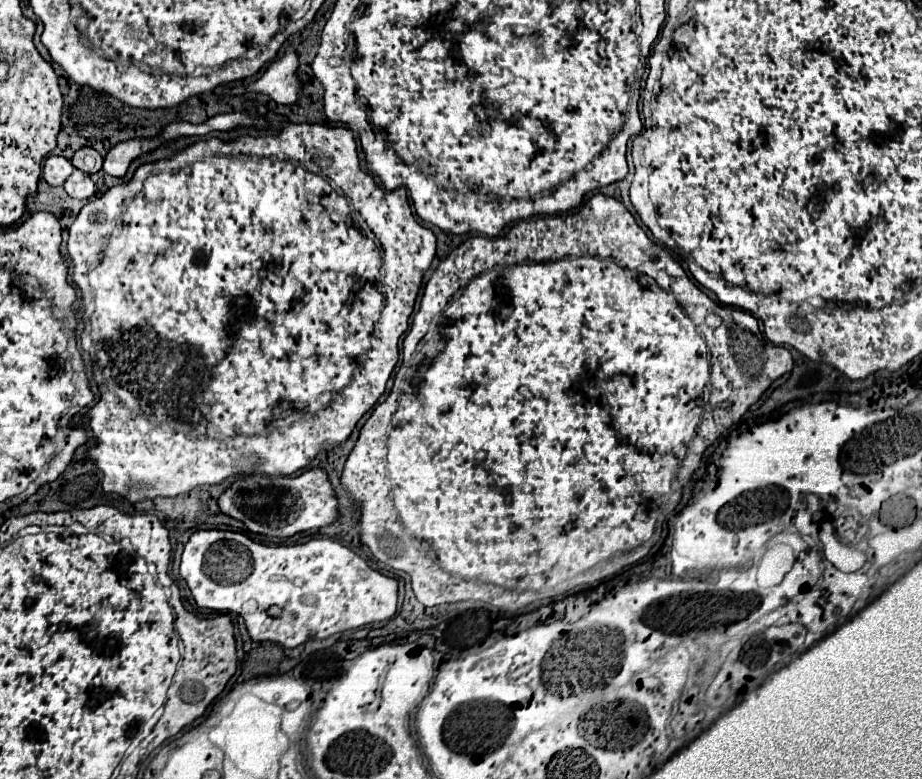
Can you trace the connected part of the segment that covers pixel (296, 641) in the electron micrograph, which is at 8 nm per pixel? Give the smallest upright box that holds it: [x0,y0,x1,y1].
[181,529,397,647]

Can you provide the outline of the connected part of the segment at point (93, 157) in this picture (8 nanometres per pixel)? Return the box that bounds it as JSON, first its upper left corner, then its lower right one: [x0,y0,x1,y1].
[71,147,103,175]

